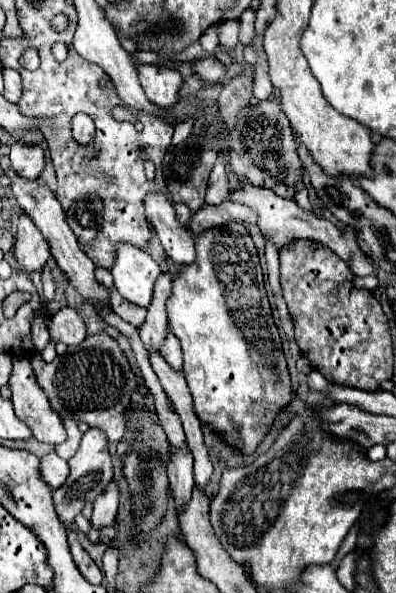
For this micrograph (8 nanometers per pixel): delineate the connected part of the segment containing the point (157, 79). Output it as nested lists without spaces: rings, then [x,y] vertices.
[[[139,65],[139,81],[149,97],[151,103],[171,109],[179,101],[179,89],[181,89],[181,75],[177,69],[163,67],[163,65]]]

